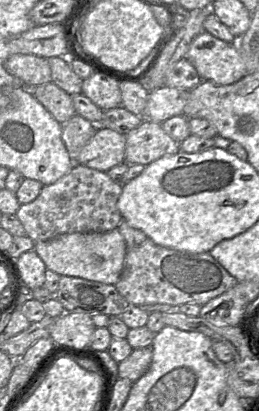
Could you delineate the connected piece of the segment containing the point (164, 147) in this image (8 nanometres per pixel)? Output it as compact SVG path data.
M143 122L126 134L125 161L128 164L149 165L164 155L181 151L181 144L173 140L160 123Z

